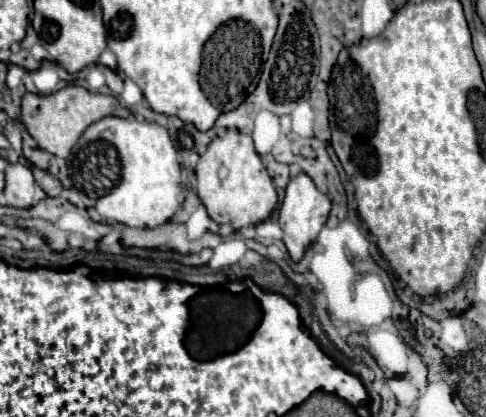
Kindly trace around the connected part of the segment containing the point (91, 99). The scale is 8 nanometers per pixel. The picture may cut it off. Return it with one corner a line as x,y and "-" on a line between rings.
65,86
49,96
39,94
23,94
21,98
21,118
27,124
29,134
35,138
37,146
41,150
47,150
59,158
67,158
79,136
85,132
85,128
105,116
121,116
127,118
129,110
121,108
119,100
115,96
105,96
97,92
89,92
81,86

